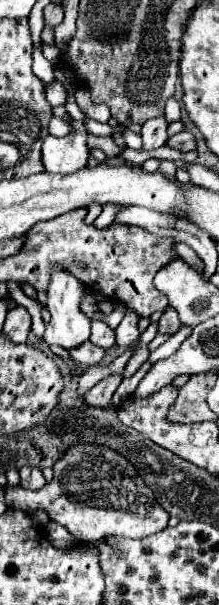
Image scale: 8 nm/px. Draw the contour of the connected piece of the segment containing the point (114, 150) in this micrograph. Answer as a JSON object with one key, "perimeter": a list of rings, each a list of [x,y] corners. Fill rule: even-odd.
{"perimeter":[[[88,134],[87,145],[89,149],[102,149],[108,155],[108,158],[118,156],[120,151],[125,149],[125,147],[118,147],[111,137],[95,136],[93,134]]]}

